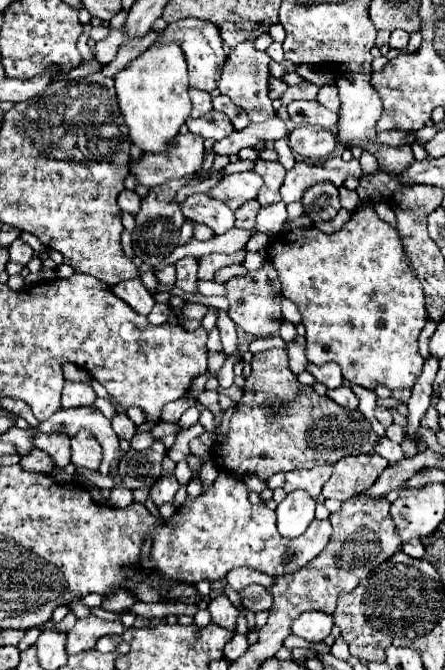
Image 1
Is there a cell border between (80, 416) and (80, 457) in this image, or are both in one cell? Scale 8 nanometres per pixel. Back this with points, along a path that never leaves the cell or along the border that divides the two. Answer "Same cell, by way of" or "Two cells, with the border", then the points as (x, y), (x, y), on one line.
Two cells, with the border (71, 438), (75, 437), (76, 433), (79, 433), (81, 430), (93, 433), (93, 436), (100, 442), (103, 449), (103, 461), (99, 472)

